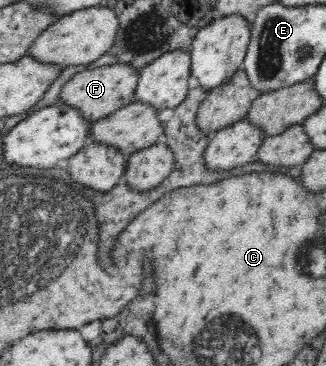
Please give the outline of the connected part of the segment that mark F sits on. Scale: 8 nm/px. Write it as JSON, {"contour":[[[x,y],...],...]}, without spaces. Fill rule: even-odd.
{"contour":[[[114,63],[102,65],[96,69],[82,69],[73,75],[61,89],[62,103],[77,107],[82,115],[92,123],[103,117],[109,116],[117,109],[136,101],[134,98],[138,81],[139,69],[129,63]]]}

